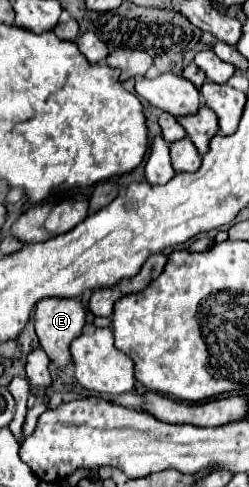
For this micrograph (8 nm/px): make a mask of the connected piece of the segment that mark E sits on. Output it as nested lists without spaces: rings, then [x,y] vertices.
[[[42,299],[34,311],[36,335],[50,361],[62,369],[72,363],[70,343],[82,335],[86,313],[78,299]]]

